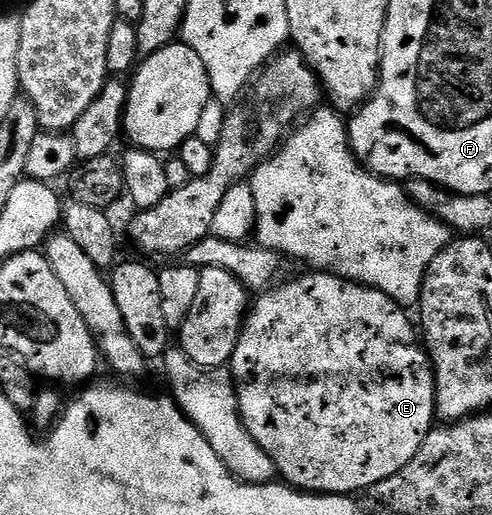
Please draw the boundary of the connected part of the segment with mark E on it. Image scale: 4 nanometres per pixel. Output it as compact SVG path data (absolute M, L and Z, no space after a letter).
M331 273L308 274L312 275L300 275L289 283L281 282L263 292L257 298L260 299L257 303L255 300L251 304L240 340L232 354L230 374L236 384L236 399L240 403L244 427L268 454L270 461L274 461L277 476L297 491L352 497L357 494L355 491L367 492L368 488L378 485L378 481L394 477L394 473L398 473L398 469L402 469L402 465L406 465L410 457L418 453L436 419L436 376L432 374L432 361L418 338L417 328L414 323L412 328L412 323L408 320L409 312L395 303L389 295L362 283L351 283L349 279L341 279Z

